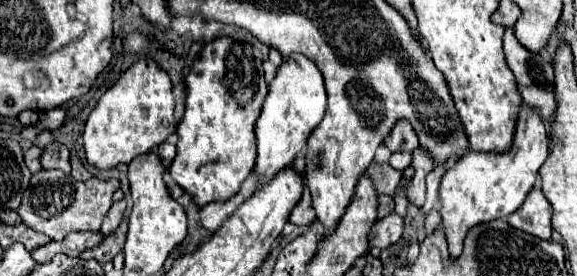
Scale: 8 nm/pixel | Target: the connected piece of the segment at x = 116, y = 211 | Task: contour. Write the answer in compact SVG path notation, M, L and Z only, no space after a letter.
M122 199L120 203L114 203L112 207L110 207L110 211L108 211L108 219L104 221L104 225L102 225L102 229L100 229L100 233L106 237L108 233L112 233L118 225L120 225L120 221L122 221L122 217L124 217L124 211L126 211L126 201Z

